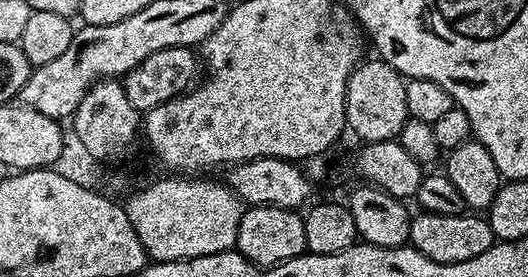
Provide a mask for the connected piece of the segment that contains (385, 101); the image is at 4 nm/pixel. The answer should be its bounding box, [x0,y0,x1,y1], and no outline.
[345,60,410,143]

